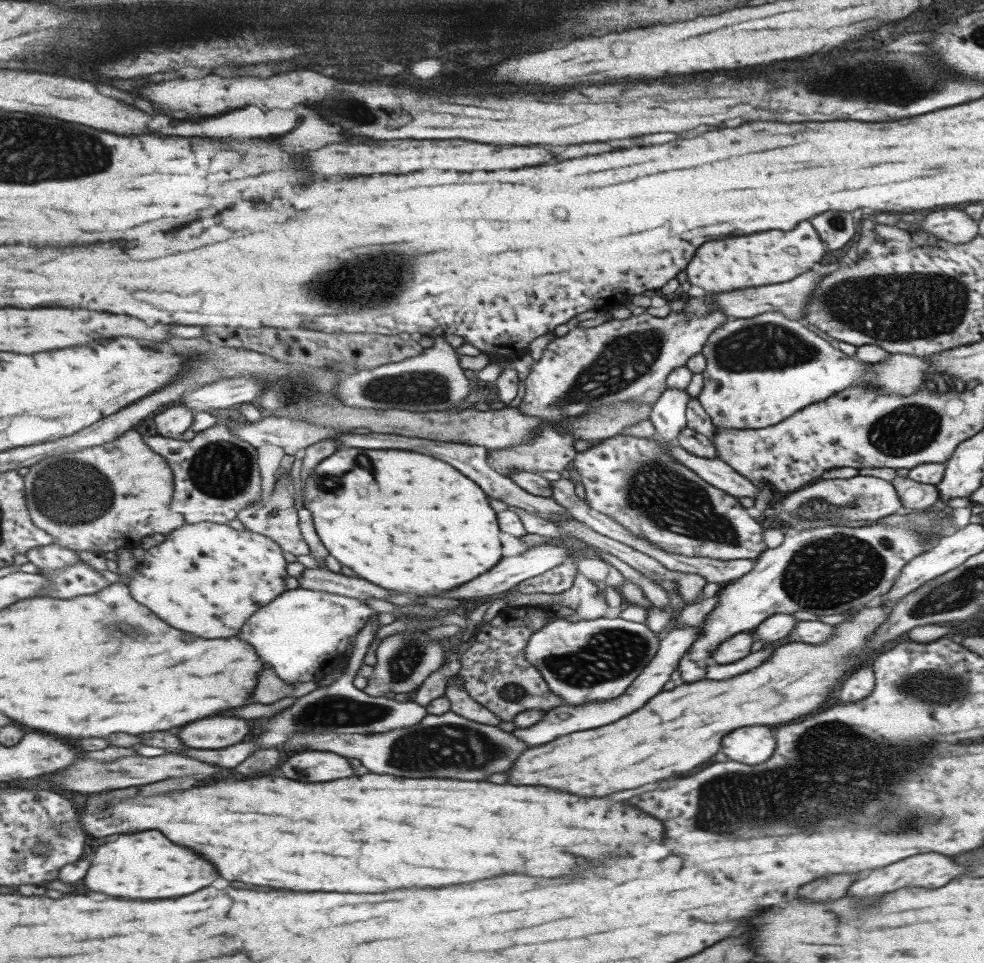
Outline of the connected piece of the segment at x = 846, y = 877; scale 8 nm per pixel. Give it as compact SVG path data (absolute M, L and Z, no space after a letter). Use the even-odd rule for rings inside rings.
M837 874L837 876L823 876L823 878L817 878L805 886L799 888L799 896L807 898L807 900L813 900L813 902L827 902L829 900L837 900L845 894L845 890L849 888L849 884L853 880L857 880L859 874Z

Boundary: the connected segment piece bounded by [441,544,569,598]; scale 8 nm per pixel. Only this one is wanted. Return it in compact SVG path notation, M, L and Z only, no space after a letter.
M538 544L532 546L526 551L515 556L507 556L501 558L487 574L477 576L477 580L469 580L469 584L461 584L461 588L453 588L453 592L445 592L441 594L441 598L481 598L481 596L491 596L491 594L499 594L506 590L512 590L522 580L537 576L555 565L563 563L569 551L565 551L558 544Z

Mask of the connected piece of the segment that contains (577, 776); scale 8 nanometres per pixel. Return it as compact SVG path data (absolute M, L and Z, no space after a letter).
M865 605L851 613L842 623L834 625L830 639L824 643L814 645L785 642L773 650L769 658L765 658L759 666L746 670L743 674L725 680L703 678L699 682L682 683L669 692L661 691L659 694L654 694L645 706L641 706L639 710L631 712L625 718L619 718L613 724L605 724L605 728L591 728L583 732L565 734L549 744L533 746L525 750L515 760L513 768L507 772L509 784L537 784L537 786L549 786L569 794L577 794L577 796L599 798L611 792L639 788L643 784L651 784L655 780L663 780L673 774L689 772L691 768L715 756L719 752L721 736L729 734L735 728L755 726L755 724L761 726L783 724L825 706L829 694L833 692L833 686L837 686L845 676L849 675L850 670L861 667L861 661L867 660L867 656L873 652L873 649L866 649L865 644L870 642L870 636L889 613L890 608L885 605L873 607Z

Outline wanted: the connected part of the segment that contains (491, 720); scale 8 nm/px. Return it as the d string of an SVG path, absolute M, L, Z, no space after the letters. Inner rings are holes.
M457 675L449 677L446 682L444 695L450 702L449 711L466 718L467 720L477 722L479 724L488 724L489 726L497 726L500 718L495 714L477 704L462 687L463 679Z

